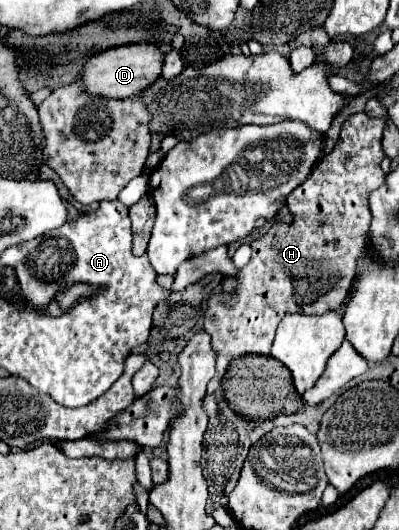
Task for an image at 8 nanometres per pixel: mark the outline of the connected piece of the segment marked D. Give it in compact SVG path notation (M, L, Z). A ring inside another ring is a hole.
M139 42L139 44L109 48L97 56L93 56L85 64L85 68L81 72L81 80L85 82L89 94L105 96L105 98L129 98L129 96L143 94L143 90L161 76L161 68L163 68L161 48L155 44L149 44L149 42Z

